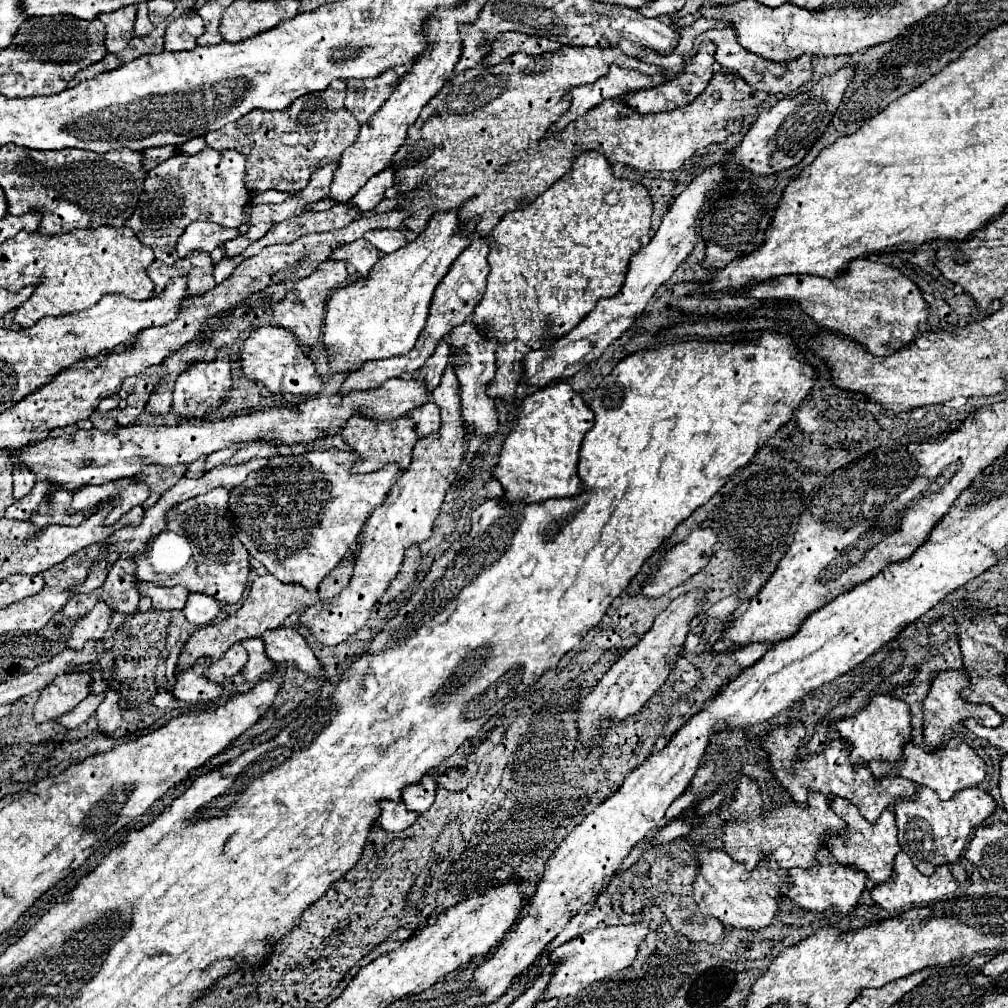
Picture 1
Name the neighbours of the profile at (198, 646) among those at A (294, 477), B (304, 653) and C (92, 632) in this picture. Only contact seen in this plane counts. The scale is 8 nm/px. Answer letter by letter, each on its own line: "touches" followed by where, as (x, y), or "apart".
A: touches (279, 579)
B: touches (270, 629)
C: apart

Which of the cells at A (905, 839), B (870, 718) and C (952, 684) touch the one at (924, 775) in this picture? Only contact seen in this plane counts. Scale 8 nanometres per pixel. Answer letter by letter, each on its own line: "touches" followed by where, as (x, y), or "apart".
A: touches (943, 798)
B: touches (890, 762)
C: touches (940, 745)

